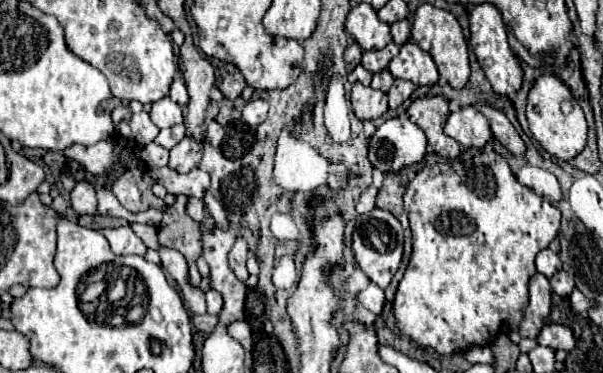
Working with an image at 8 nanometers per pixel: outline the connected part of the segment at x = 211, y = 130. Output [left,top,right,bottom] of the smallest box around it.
[205,120,225,148]

